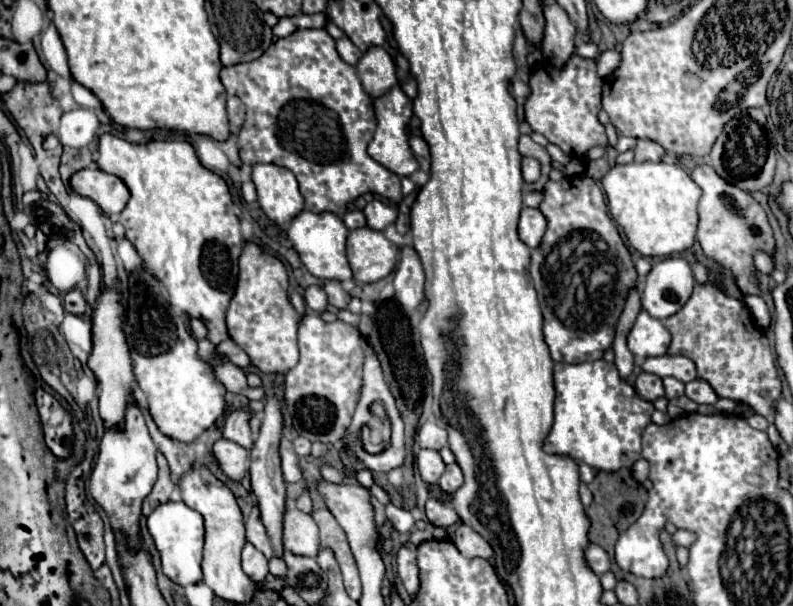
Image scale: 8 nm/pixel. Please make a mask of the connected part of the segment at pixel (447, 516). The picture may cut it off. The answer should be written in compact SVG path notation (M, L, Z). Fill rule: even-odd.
M431 498L431 500L427 502L427 506L425 506L425 512L427 512L427 518L429 518L429 522L431 522L433 526L449 528L449 526L453 526L455 522L459 522L459 516L457 516L457 512L455 512L453 508L445 506L443 502L435 500L435 498Z

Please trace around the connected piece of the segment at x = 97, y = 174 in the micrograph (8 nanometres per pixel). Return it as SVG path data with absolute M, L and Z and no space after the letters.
M83 168L75 172L69 180L73 192L91 198L105 216L117 216L129 202L129 188L125 182L113 174L99 168Z

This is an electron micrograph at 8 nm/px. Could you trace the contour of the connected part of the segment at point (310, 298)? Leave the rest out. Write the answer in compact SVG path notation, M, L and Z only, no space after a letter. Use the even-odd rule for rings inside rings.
M309 286L305 290L305 304L309 310L317 312L317 314L323 314L325 308L327 308L327 294L321 286Z

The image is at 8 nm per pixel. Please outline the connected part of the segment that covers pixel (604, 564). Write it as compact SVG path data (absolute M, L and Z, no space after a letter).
M587 544L585 548L585 562L595 574L609 572L609 556L607 552L597 544Z

